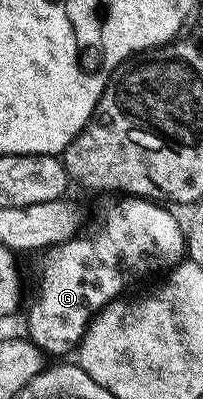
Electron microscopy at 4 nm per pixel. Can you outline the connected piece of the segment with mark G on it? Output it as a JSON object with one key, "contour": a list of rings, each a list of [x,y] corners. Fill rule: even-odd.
{"contour":[[[117,199],[114,205],[109,205],[101,213],[101,222],[94,227],[90,233],[85,233],[82,235],[75,235],[70,241],[65,241],[62,245],[52,245],[49,249],[44,250],[40,254],[41,262],[37,265],[37,290],[33,293],[33,302],[29,305],[29,310],[25,313],[25,329],[29,334],[27,334],[28,340],[33,346],[41,350],[42,353],[48,355],[53,359],[61,359],[65,352],[72,350],[74,347],[80,345],[83,335],[87,331],[90,321],[93,320],[94,315],[102,309],[105,305],[110,305],[112,301],[118,300],[129,288],[132,287],[136,281],[141,281],[144,277],[149,277],[152,273],[164,274],[166,271],[173,268],[174,265],[180,265],[183,258],[187,253],[187,233],[181,225],[177,222],[177,217],[172,208],[166,207],[164,204],[158,203],[156,201],[151,201],[148,199]]]}

